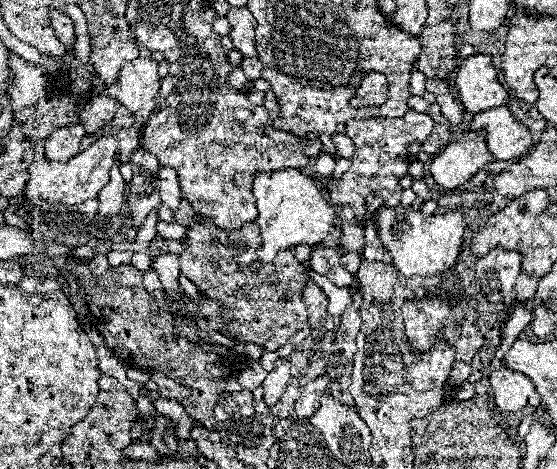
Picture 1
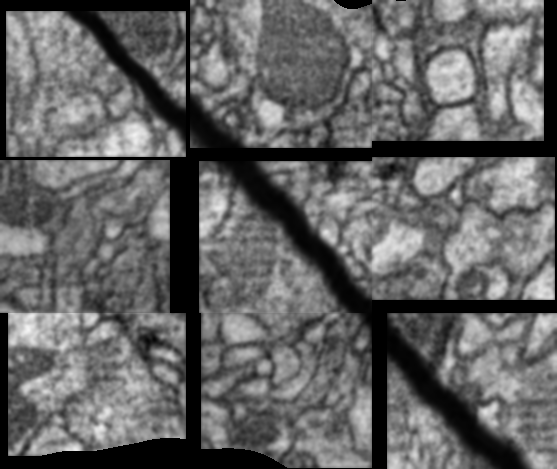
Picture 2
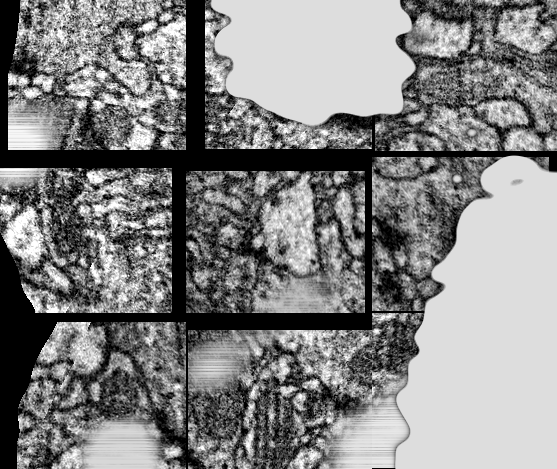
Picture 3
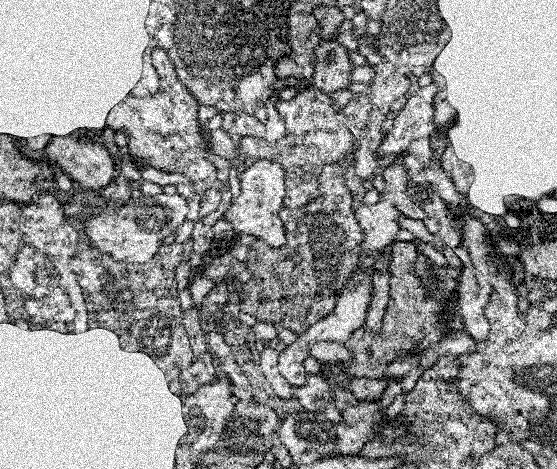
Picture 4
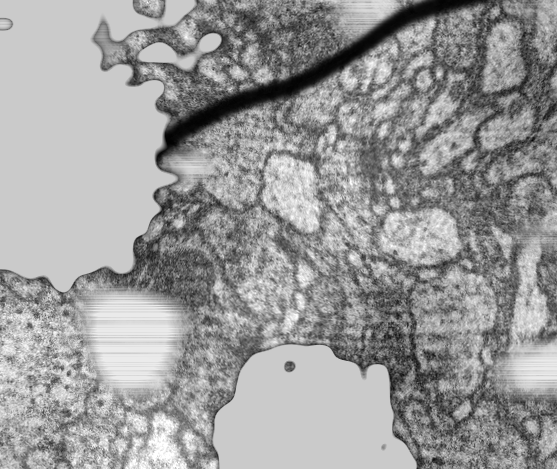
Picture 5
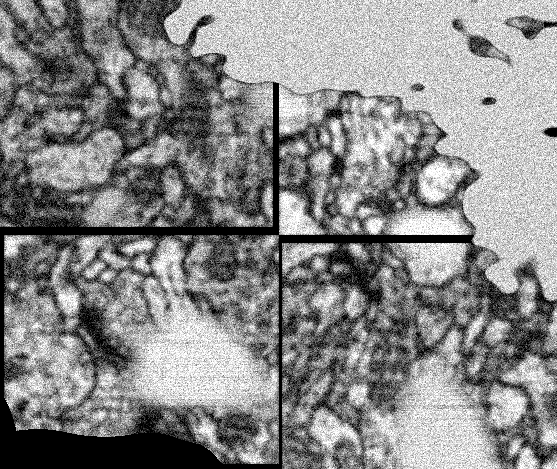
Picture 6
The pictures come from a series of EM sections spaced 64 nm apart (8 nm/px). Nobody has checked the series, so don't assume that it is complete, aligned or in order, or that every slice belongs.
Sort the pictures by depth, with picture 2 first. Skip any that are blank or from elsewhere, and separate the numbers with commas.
2, 4, 6, 1, 5, 3

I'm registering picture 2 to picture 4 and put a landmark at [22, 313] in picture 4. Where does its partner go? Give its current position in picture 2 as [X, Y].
[512, 341]

